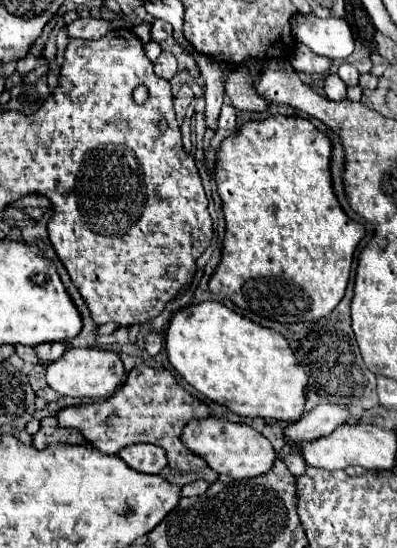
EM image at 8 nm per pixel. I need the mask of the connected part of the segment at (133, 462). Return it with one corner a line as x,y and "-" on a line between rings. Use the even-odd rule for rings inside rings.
130,445
118,453
118,457
134,471
140,473
160,473
166,467
166,453
156,445

